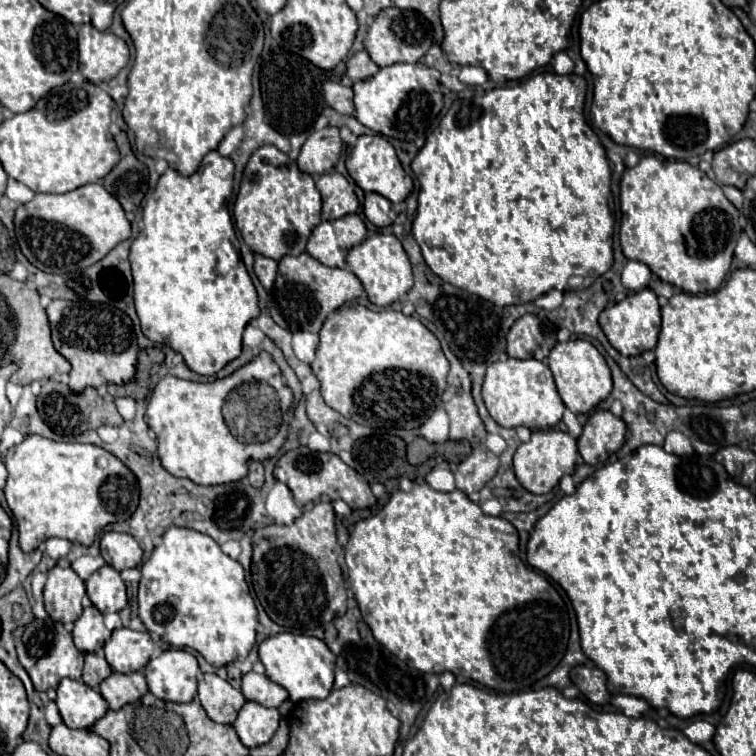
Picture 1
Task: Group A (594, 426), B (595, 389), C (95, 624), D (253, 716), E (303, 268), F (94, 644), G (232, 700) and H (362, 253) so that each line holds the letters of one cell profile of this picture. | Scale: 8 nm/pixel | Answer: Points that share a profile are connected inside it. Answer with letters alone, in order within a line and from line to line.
A
B
C F
D
E
G
H

